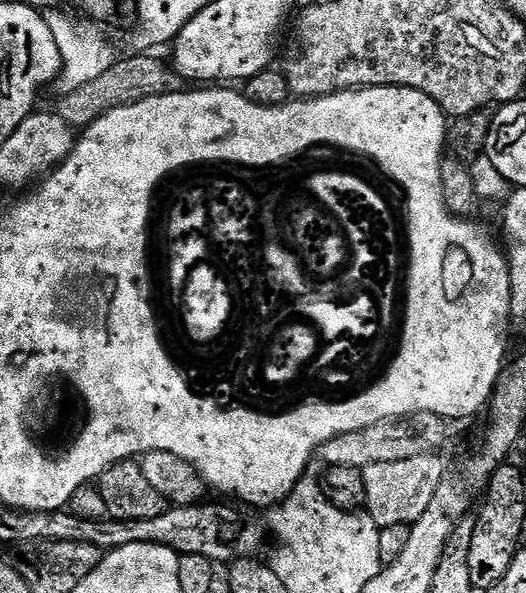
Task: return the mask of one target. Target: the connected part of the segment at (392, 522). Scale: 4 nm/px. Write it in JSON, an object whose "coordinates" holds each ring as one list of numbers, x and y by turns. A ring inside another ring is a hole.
{"coordinates":[[440,453,411,456,410,459,391,460,387,463,371,464,361,471,363,484,367,484,367,512,379,527,409,526,427,512,435,491,445,479,447,467]]}

